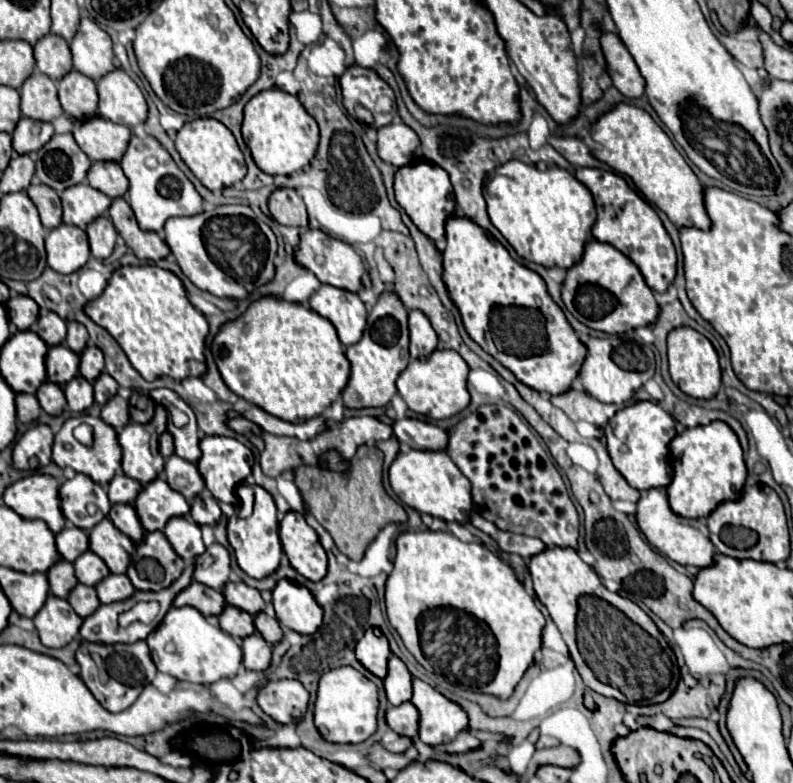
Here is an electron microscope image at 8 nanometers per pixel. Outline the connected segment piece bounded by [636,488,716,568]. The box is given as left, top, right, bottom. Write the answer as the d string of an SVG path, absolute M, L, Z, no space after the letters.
M652 488L642 492L642 498L638 500L636 506L638 506L636 518L640 530L646 534L648 542L656 546L664 556L682 566L696 566L696 568L712 566L716 550L708 538L708 526L700 520L690 520L674 514L672 508L668 506L668 496L664 494L664 488Z

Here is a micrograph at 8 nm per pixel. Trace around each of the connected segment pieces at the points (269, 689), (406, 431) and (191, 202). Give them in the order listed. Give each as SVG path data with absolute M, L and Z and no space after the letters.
M276 680L258 690L258 704L272 720L298 724L308 710L310 692L296 680Z
M418 418L394 420L392 430L400 442L418 450L444 450L448 442L446 430Z
M132 134L128 148L120 160L120 168L130 182L128 204L132 206L142 230L160 232L164 228L164 222L172 216L194 216L202 212L200 194L154 136L138 138Z

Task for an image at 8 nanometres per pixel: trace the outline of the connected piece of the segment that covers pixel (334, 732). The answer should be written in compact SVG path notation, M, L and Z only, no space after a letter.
M352 666L330 670L320 678L314 724L324 740L334 744L360 744L378 728L378 688Z

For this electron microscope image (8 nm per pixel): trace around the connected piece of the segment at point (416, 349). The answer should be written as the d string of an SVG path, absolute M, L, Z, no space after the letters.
M420 310L410 312L410 356L422 358L434 352L438 346L438 336L428 322L428 316Z

